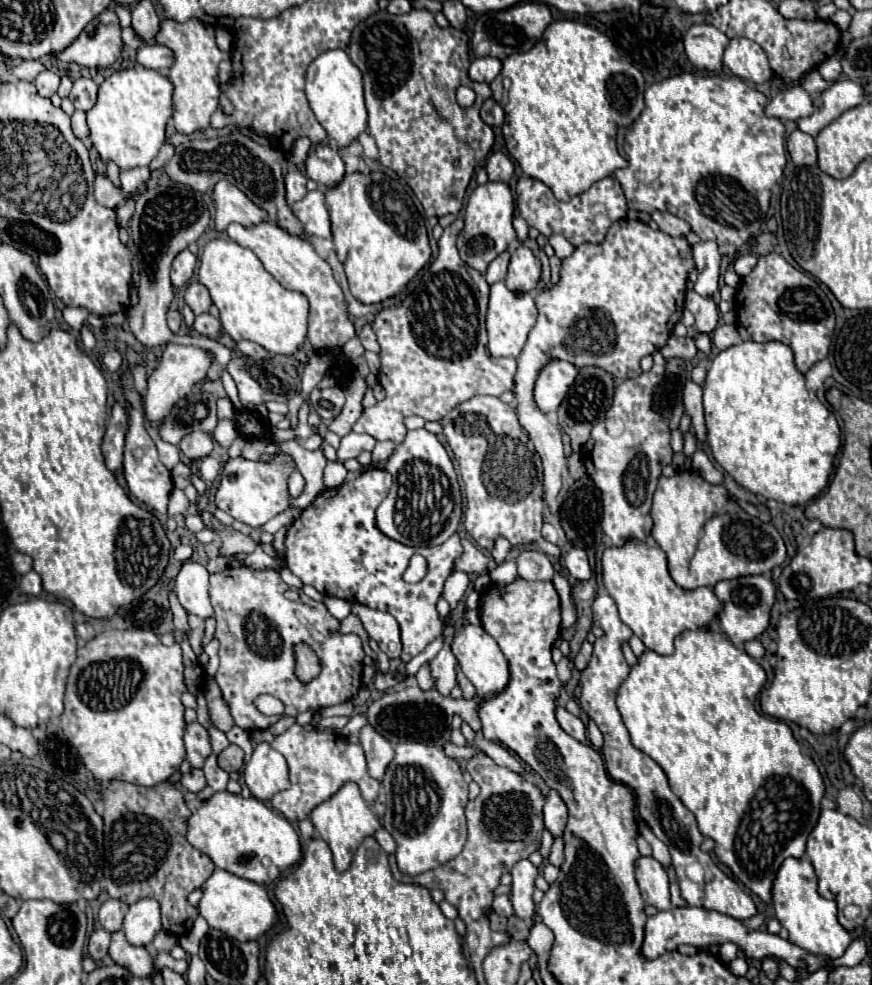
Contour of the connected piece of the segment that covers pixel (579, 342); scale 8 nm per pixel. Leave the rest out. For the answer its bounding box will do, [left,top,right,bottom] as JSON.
[514,218,696,516]

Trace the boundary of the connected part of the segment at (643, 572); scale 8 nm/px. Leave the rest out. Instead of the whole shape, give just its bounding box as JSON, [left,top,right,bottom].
[602,538,718,654]

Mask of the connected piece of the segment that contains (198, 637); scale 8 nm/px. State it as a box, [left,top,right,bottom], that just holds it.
[188,614,204,656]

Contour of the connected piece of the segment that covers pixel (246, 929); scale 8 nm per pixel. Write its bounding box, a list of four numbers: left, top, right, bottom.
[198,868,276,940]

